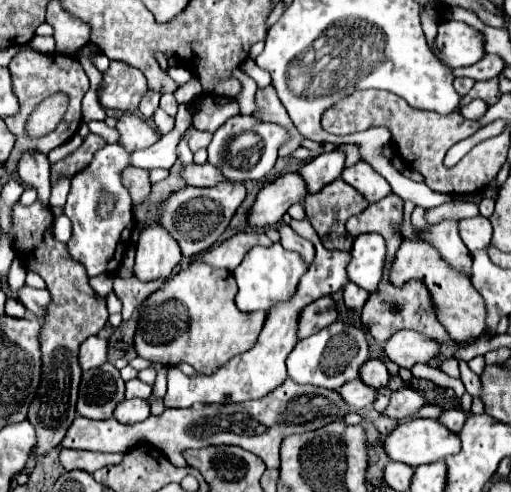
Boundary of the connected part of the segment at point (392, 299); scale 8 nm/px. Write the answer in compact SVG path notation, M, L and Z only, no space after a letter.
M385 269L381 285L377 287L375 293L369 295L367 303L363 305L361 311L361 321L367 327L367 331L375 337L375 341L379 345L383 345L385 341L389 341L389 337L393 337L393 333L401 331L401 329L413 329L419 333L425 333L429 337L433 337L437 343L453 343L449 333L445 331L445 327L439 323L437 313L435 313L435 305L431 301L431 293L425 287L423 281L407 281L403 287L395 287L389 281L389 271Z

